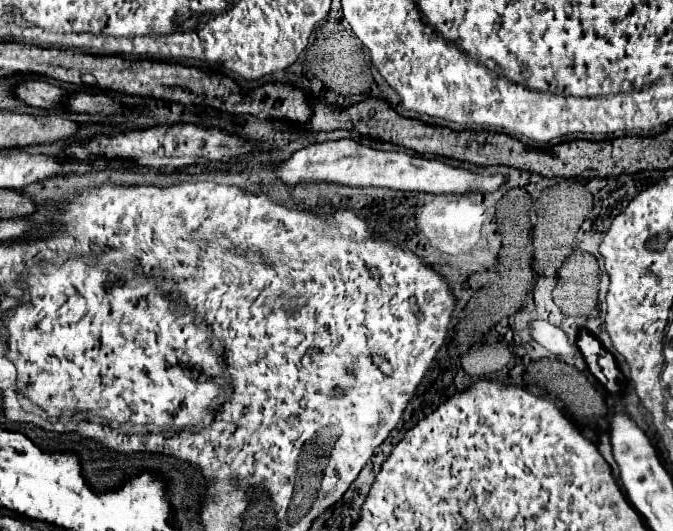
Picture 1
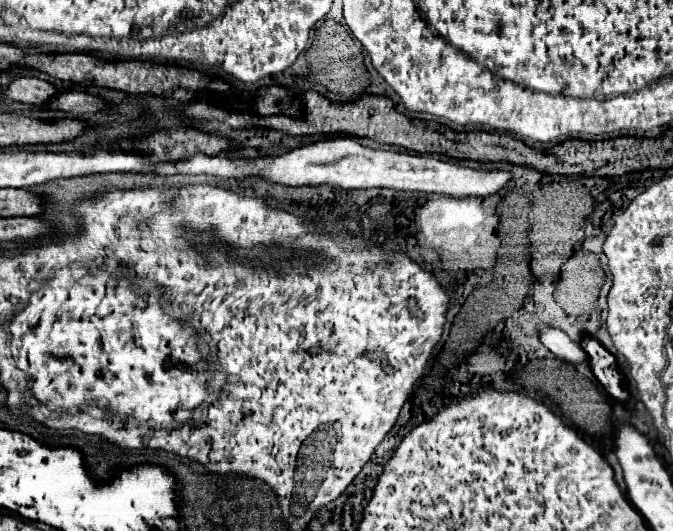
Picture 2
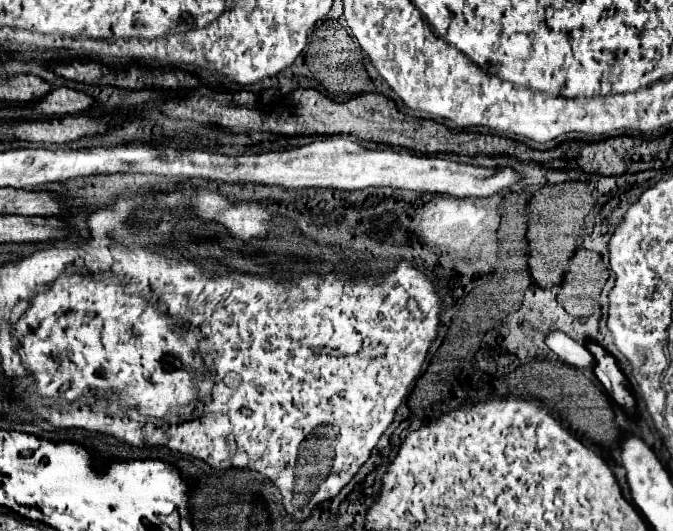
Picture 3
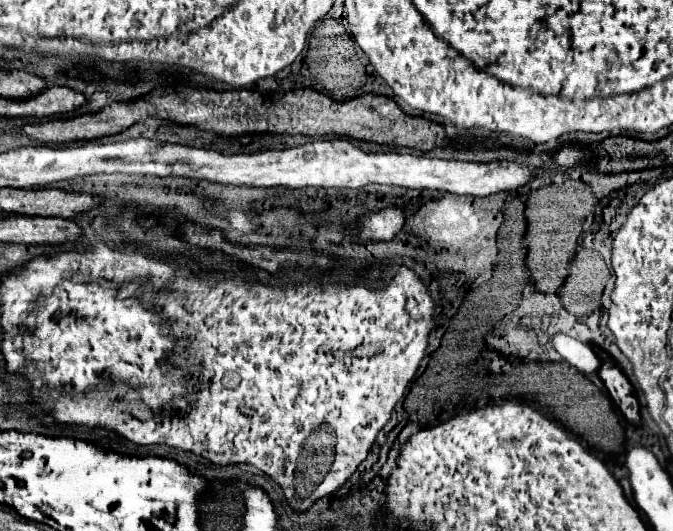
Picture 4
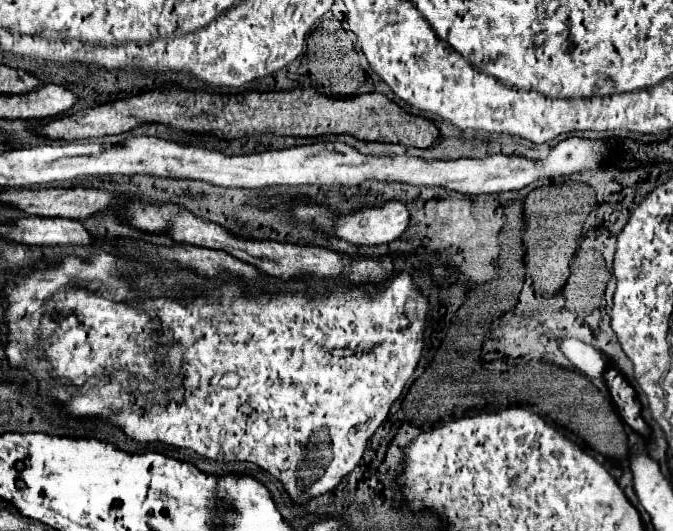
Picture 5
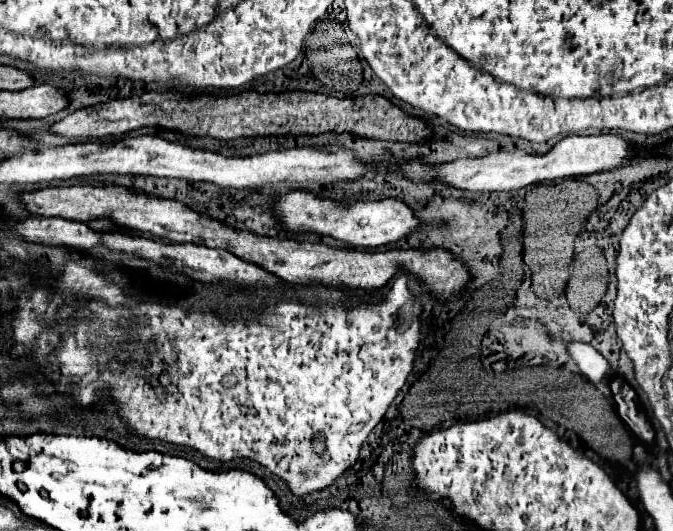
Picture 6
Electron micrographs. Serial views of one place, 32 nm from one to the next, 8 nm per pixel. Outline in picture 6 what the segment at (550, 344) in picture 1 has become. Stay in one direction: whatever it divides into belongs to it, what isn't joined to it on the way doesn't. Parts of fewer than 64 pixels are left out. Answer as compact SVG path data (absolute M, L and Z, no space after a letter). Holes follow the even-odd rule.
M572 340L572 342L566 342L566 352L572 356L572 360L578 364L580 372L590 382L600 382L610 374L608 360L598 350L594 350L590 344Z

